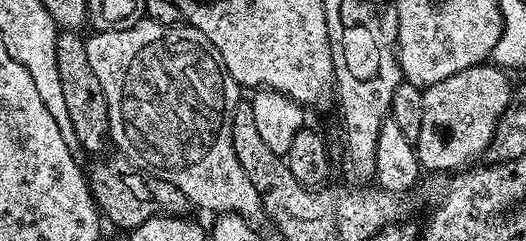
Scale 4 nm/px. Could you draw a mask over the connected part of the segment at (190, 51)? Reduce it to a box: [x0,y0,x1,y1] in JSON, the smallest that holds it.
[84,18,264,221]

